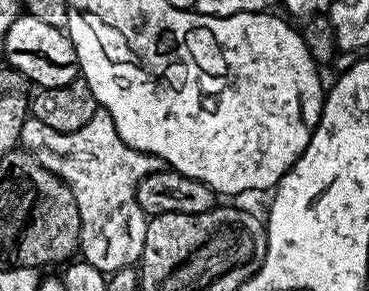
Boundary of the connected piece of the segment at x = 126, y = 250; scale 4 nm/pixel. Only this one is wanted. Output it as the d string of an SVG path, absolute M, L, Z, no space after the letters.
M103 111L96 112L84 127L69 133L54 131L29 115L26 123L22 123L20 145L39 165L58 175L70 187L80 212L79 252L83 260L105 275L135 266L146 243L149 223L136 198L136 185L142 178L161 172L164 161L130 147L118 135L111 115Z

